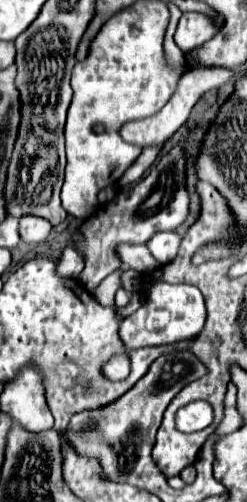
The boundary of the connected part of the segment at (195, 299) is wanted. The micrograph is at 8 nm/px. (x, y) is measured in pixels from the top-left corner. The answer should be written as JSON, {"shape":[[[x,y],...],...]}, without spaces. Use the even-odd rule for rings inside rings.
{"shape":[[[156,283],[148,293],[146,303],[120,323],[120,337],[128,349],[166,345],[198,335],[202,323],[204,323],[204,297],[196,287]]]}

